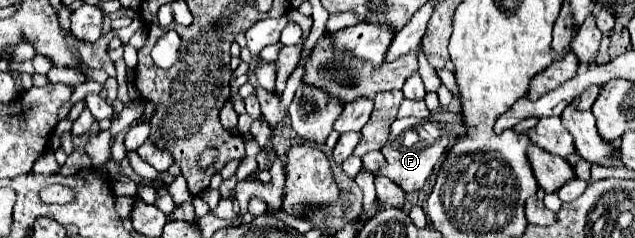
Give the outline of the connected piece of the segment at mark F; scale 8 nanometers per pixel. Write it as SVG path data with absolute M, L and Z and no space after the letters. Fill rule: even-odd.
M437 111L425 121L419 121L415 117L411 119L397 119L391 125L391 135L387 145L381 149L381 153L387 159L387 165L381 167L377 173L387 175L391 181L395 181L405 193L417 191L423 187L425 179L431 175L433 167L447 155L451 145L459 141L467 133L467 125L463 125L463 115L461 113L451 113L451 111Z

